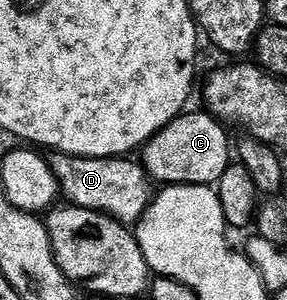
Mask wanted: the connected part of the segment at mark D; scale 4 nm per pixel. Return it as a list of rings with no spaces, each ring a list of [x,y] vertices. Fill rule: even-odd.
[[[56,152],[50,157],[49,163],[59,183],[62,199],[68,205],[102,212],[104,216],[112,216],[120,224],[134,226],[151,205],[153,181],[142,168],[140,161],[131,159],[135,158],[85,158]]]

